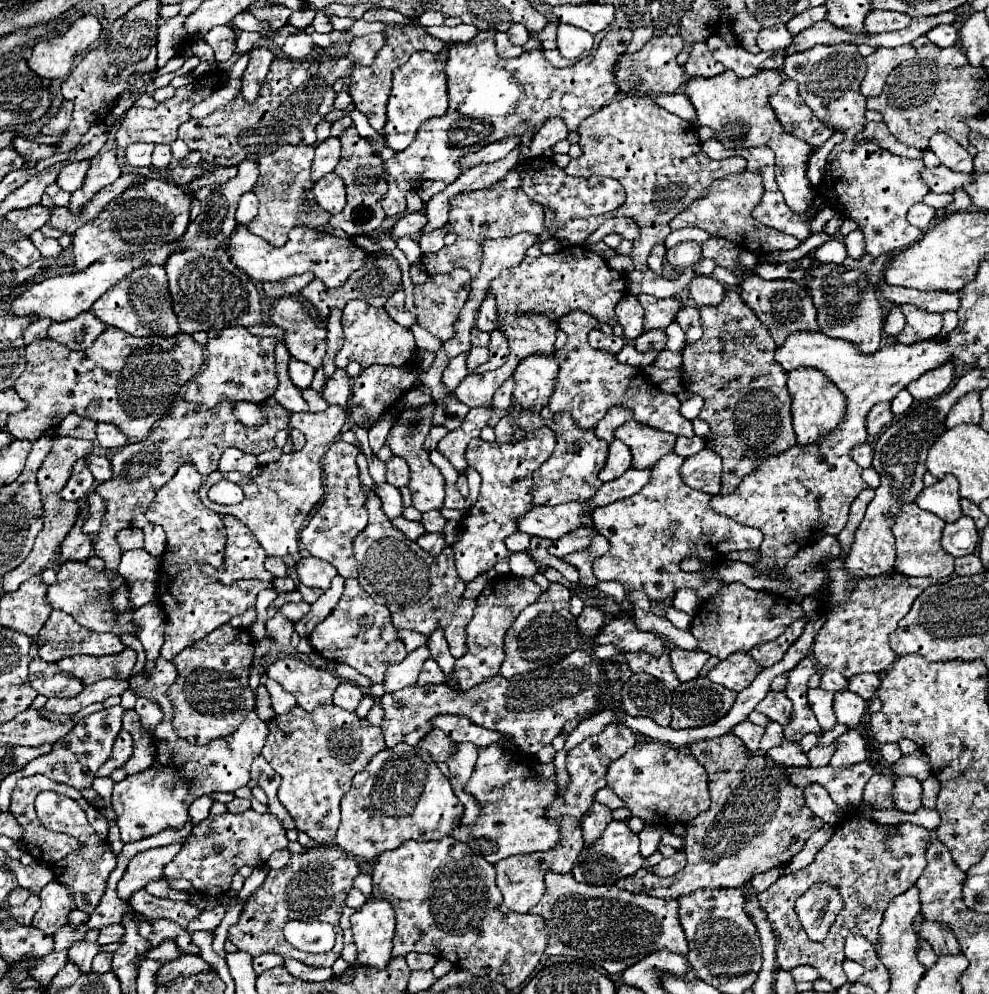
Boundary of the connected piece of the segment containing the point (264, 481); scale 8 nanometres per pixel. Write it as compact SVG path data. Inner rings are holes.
M330 405L322 413L300 412L291 416L286 429L277 433L274 440L276 445L282 448L288 439L292 429L302 431L308 436L304 449L296 453L282 455L278 461L268 465L258 465L250 473L210 473L202 487L200 487L200 501L214 513L220 515L234 515L238 517L256 537L256 541L262 545L266 555L282 559L288 569L296 567L296 561L302 559L300 555L300 529L304 527L310 511L324 495L324 483L322 483L322 459L328 447L340 437L342 427L346 423L346 411L338 405ZM220 479L228 479L244 489L244 501L238 505L212 505L212 501L206 497L208 489L218 483Z

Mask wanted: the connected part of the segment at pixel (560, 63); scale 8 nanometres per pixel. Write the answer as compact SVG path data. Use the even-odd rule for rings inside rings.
M558 49L553 50L544 50L544 57L548 59L548 61L556 68L565 68L573 63L575 63L579 59L571 60L562 57Z

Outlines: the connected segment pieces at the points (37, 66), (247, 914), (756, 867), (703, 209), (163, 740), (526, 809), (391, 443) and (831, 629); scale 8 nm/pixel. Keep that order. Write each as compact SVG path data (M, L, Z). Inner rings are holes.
M84 15L72 23L68 31L38 41L28 59L28 67L46 79L66 79L76 55L98 41L100 31L100 21L94 15Z
M314 845L304 855L292 855L290 863L280 871L268 871L266 881L244 899L244 909L236 925L230 927L228 939L240 949L248 951L250 955L260 955L266 951L278 953L282 957L292 957L302 961L310 967L332 967L332 963L342 953L342 929L338 927L342 909L346 907L348 891L352 889L354 877L360 873L360 867L352 857L344 857L340 849L334 845ZM316 917L320 921L328 921L336 931L336 943L332 947L334 955L304 955L302 951L294 949L282 935L282 927L290 919L310 919Z
M728 733L692 743L690 749L708 771L712 805L708 813L700 813L696 821L686 825L684 851L688 863L678 875L668 879L640 869L640 873L616 881L620 889L660 899L680 899L698 889L740 887L756 873L788 863L804 847L804 841L824 825L806 807L804 793L776 773L776 763L762 753L750 755L736 735Z
M744 171L740 175L738 173L728 175L724 179L714 181L708 189L708 195L704 195L700 201L690 205L684 213L676 215L674 221L670 223L670 227L674 231L684 229L684 227L698 227L698 229L708 231L712 237L724 237L724 239L736 243L738 247L748 249L756 255L764 255L764 253L774 251L774 249L794 249L794 247L798 247L800 243L794 237L788 237L786 233L780 233L776 229L768 229L752 217L752 211L760 203L762 193L764 193L764 187L762 187L760 173Z
M160 657L156 673L152 673L148 681L144 681L142 673L132 677L130 681L130 687L138 695L144 693L144 689L152 689L152 697L156 697L156 701L164 709L164 721L152 737L156 745L156 761L152 769L126 777L124 781L116 783L112 791L112 807L116 811L116 823L120 827L124 843L144 839L166 827L182 827L188 821L188 807L196 797L202 797L212 791L236 791L244 787L250 781L250 765L254 757L260 755L260 749L264 747L264 739L268 735L268 725L260 721L258 715L252 711L236 729L236 733L216 739L204 747L190 745L188 741L180 739L170 723L170 719L174 717L174 705L166 695L166 689L176 681L176 677L178 673L174 663L164 661Z
M490 745L478 749L476 769L464 789L468 789L470 795L478 797L482 805L482 813L480 813L480 821L472 825L472 829L464 829L464 825L456 825L456 833L452 833L452 837L462 843L472 841L472 837L492 837L498 849L490 853L486 861L496 863L510 855L546 851L560 843L560 821L550 819L546 815L558 791L552 763L542 765L538 763L536 755L526 755L522 751L502 755L500 745Z
M420 405L400 411L386 439L386 445L392 449L392 453L402 457L410 467L408 487L412 489L412 499L414 499L412 505L422 513L442 507L444 501L444 477L440 475L440 469L428 459L428 453L424 453L424 439L432 429L432 415L434 415L434 405Z
M868 487L863 490L853 501L850 508L850 517L848 517L848 525L846 529L836 535L836 541L840 543L842 547L842 553L836 557L836 559L822 559L818 561L818 565L814 565L816 569L824 571L826 575L826 581L824 585L818 589L818 615L824 617L824 625L822 629L816 633L814 637L814 643L812 643L812 653L814 653L814 659L818 663L818 667L822 671L838 671L842 673L844 677L852 677L852 675L858 675L858 673L864 673L864 671L870 671L870 673L884 673L894 661L896 661L896 653L890 649L888 645L888 635L896 629L898 621L910 611L910 605L912 601L932 583L938 583L938 581L928 581L924 577L908 577L908 575L902 575L898 571L888 571L888 573L882 573L882 575L874 575L874 577L860 577L860 579L854 579L848 569L844 567L844 561L848 559L850 555L850 547L854 543L854 535L856 535L856 529L862 521L862 517L865 515L867 506L874 498L875 490Z

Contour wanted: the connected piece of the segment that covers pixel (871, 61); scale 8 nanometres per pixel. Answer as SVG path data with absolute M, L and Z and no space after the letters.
M902 45L902 47L894 47L894 49L876 47L876 51L870 57L864 57L866 77L862 81L860 91L866 97L880 95L890 71L894 67L898 67L902 61L914 59L914 57L916 57L916 49L912 49L912 45Z

